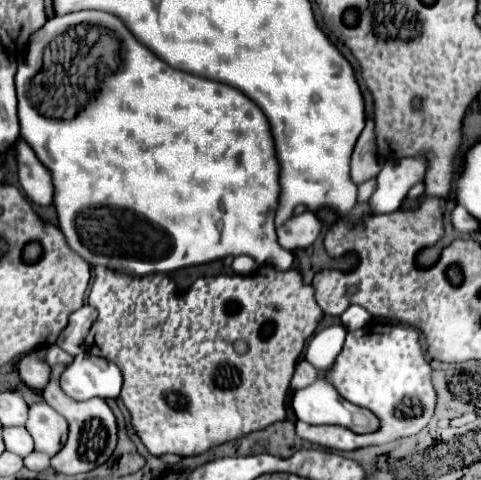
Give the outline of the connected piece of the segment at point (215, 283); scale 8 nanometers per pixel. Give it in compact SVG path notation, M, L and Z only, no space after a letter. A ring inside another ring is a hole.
M271 266L249 276L221 274L207 280L201 278L187 294L177 294L167 276L129 278L109 268L95 268L95 282L87 302L99 312L95 346L103 358L113 362L115 356L115 364L123 374L121 400L131 414L137 436L155 456L195 456L227 440L285 420L285 398L295 362L323 314L313 298L313 286L303 284L297 270L281 272ZM237 340L249 344L245 354L235 352L233 344Z

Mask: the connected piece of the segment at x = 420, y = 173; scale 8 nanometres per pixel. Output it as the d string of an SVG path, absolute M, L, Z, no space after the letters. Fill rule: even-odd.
M423 156L388 160L376 177L377 190L373 192L369 204L373 214L389 214L399 210L411 186L423 182L429 162Z

